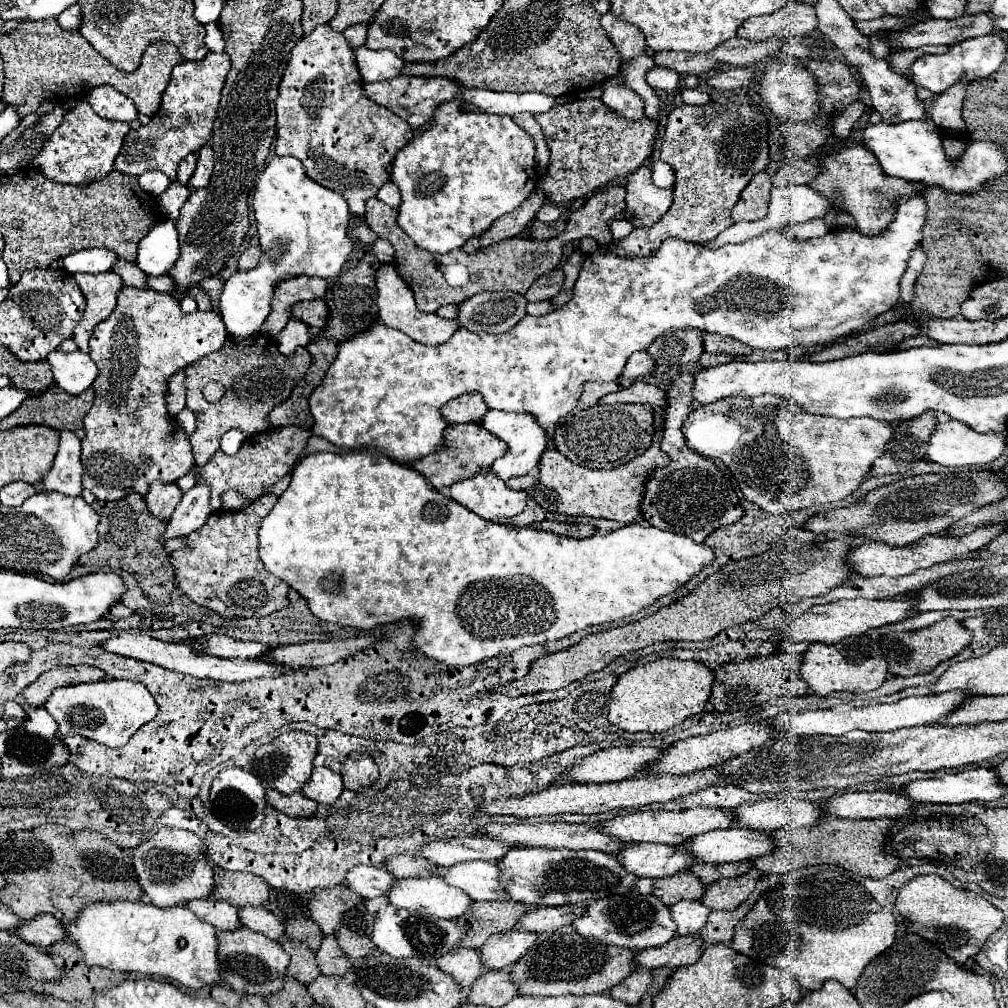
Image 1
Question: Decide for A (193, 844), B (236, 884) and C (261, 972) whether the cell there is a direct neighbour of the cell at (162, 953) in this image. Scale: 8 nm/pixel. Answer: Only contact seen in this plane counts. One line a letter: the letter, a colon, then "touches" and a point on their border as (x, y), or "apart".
A: touches (162, 906)
B: apart
C: touches (219, 957)

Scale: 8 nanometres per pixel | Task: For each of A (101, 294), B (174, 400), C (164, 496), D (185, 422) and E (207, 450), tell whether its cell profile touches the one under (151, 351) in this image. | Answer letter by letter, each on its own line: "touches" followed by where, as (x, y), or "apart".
A: touches (105, 319)
B: touches (167, 393)
C: touches (156, 480)
D: touches (182, 428)
E: touches (208, 354)

